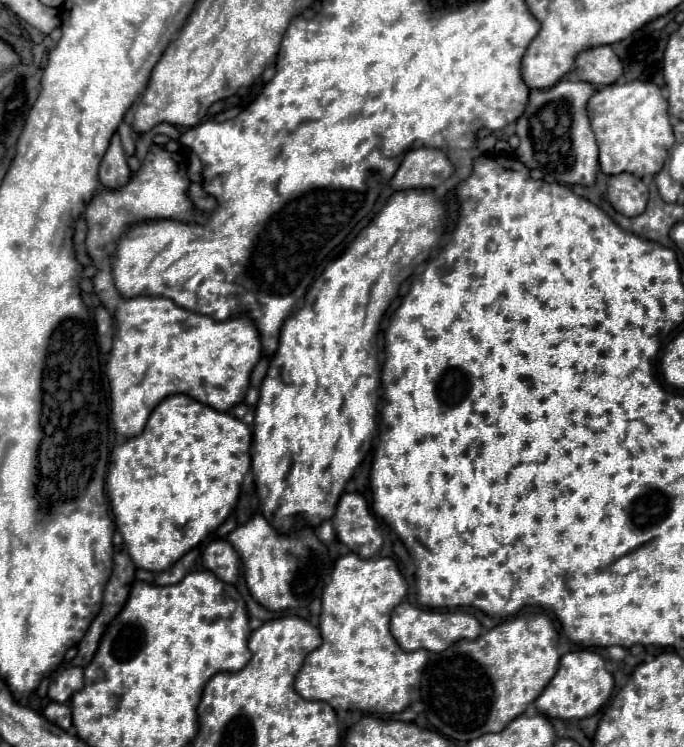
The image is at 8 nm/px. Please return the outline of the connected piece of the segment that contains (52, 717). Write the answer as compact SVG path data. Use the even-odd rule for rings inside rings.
M49 703L45 707L43 715L51 723L59 725L61 729L69 729L71 727L71 707L69 707L69 703Z

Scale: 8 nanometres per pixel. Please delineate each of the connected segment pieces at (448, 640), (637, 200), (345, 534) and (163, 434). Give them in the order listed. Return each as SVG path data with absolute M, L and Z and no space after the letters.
M403 601L399 603L393 613L391 613L391 635L399 643L403 651L433 651L441 653L443 649L451 647L459 639L475 639L481 635L481 625L479 621L463 611L429 611L429 609L419 609L413 607L411 603Z
M619 173L609 177L607 183L607 197L615 211L623 213L625 217L637 217L645 211L649 189L647 185L631 173Z
M343 493L331 519L337 539L359 557L375 557L383 545L377 521L359 493Z
M187 395L163 399L151 413L141 435L113 447L105 493L110 499L117 529L139 569L161 573L185 553L199 547L231 515L241 493L241 481L251 467L251 429L231 413L215 411Z

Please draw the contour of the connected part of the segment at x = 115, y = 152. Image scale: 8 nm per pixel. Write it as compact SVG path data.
M115 133L111 139L111 145L101 161L99 181L105 189L119 189L119 187L127 185L129 179L131 179L131 171L127 167L127 157L123 153L119 133Z

